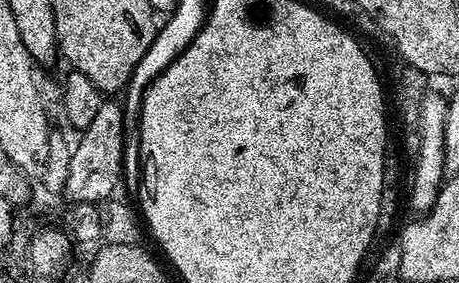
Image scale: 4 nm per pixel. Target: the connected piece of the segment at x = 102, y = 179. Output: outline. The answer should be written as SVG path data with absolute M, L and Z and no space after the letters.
M110 101L102 102L92 125L88 125L88 129L81 132L79 139L82 140L75 147L73 144L70 151L70 163L66 166L64 191L74 198L72 200L75 204L105 204L111 198L109 195L117 189L118 178L122 175L121 105L110 103Z

